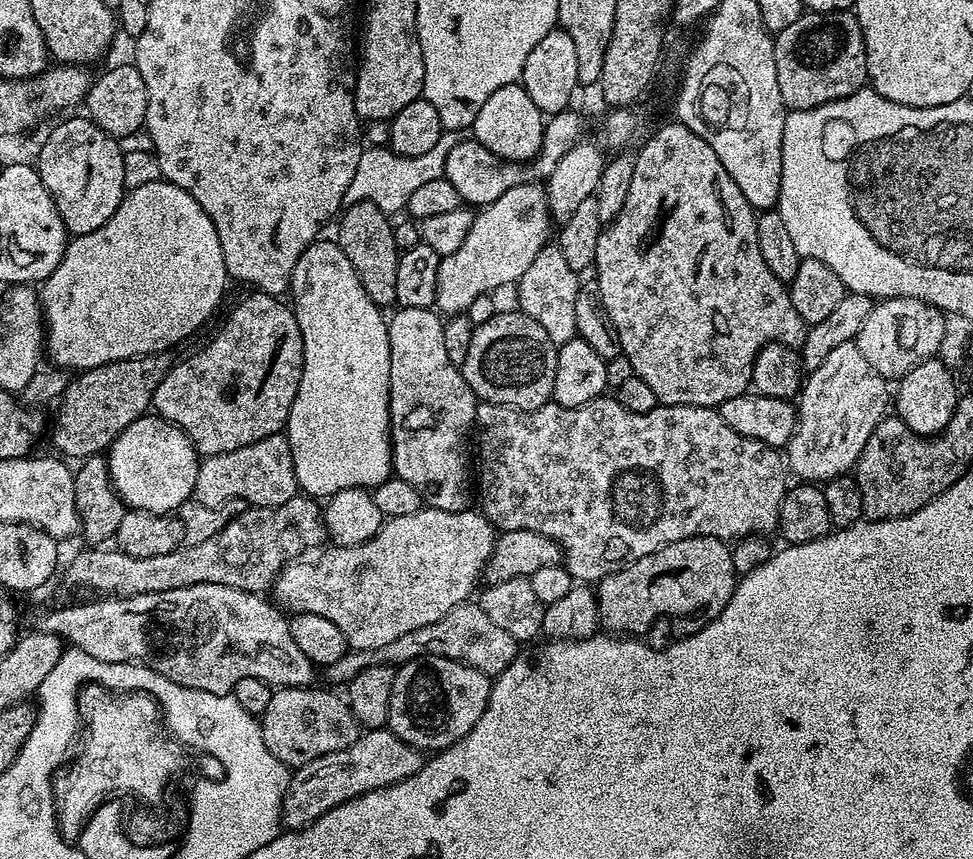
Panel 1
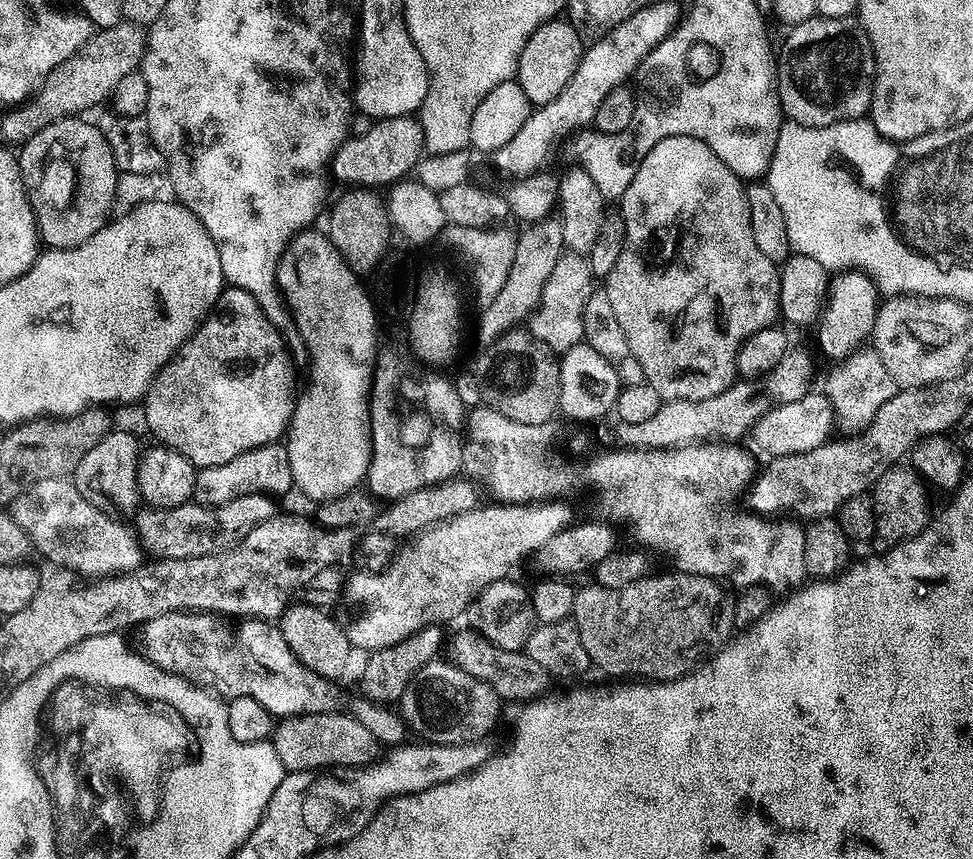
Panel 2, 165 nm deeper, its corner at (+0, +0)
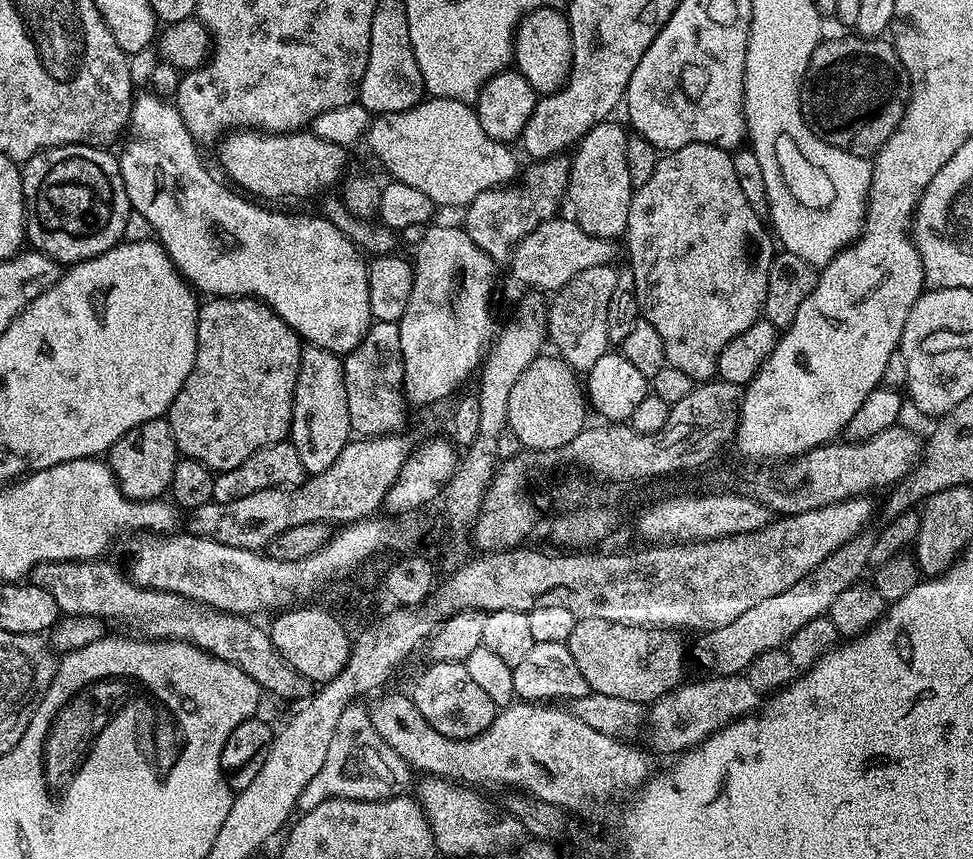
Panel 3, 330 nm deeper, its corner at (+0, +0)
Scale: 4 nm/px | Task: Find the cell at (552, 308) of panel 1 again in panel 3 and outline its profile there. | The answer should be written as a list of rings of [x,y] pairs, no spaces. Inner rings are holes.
[[[605,262],[590,266],[570,278],[561,286],[547,305],[548,309],[548,335],[547,339],[553,344],[561,360],[565,360],[577,374],[587,374],[602,358],[602,354],[609,351],[608,343],[608,307],[610,298],[614,294],[616,285],[615,267]]]

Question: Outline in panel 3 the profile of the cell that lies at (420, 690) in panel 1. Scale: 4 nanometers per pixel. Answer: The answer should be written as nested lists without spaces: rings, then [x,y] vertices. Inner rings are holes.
[[[435,662],[427,665],[429,668],[416,680],[416,685],[410,689],[412,701],[418,706],[422,718],[438,730],[438,734],[446,734],[455,740],[469,740],[494,722],[498,708],[485,693],[470,678],[464,669],[463,663],[438,664]]]

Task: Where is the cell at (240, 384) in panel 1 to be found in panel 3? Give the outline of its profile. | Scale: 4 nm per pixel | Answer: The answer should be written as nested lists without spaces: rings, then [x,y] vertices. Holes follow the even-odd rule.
[[[254,296],[212,298],[200,309],[196,320],[196,361],[182,390],[166,413],[179,455],[196,460],[219,474],[242,466],[250,454],[289,439],[292,399],[298,378],[302,341],[269,304]]]

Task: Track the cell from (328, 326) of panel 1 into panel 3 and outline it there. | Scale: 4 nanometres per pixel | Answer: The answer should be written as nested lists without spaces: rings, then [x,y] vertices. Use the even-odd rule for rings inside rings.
[[[155,94],[148,96],[137,95],[132,105],[132,118],[126,129],[126,139],[123,141],[124,153],[119,153],[120,173],[122,182],[126,186],[128,201],[132,203],[132,211],[138,214],[146,214],[146,222],[150,222],[155,239],[168,252],[168,257],[176,263],[176,268],[183,273],[184,277],[195,288],[197,293],[209,292],[207,295],[212,298],[227,298],[229,296],[254,296],[264,301],[289,324],[301,341],[313,344],[319,348],[325,348],[328,352],[347,354],[353,352],[362,342],[362,338],[368,333],[368,327],[374,322],[370,310],[370,286],[368,285],[368,266],[361,249],[353,244],[338,226],[334,226],[323,215],[316,216],[291,216],[288,212],[271,212],[271,207],[260,202],[253,202],[245,198],[239,191],[233,190],[227,183],[219,184],[206,169],[200,165],[200,152],[197,141],[193,140],[190,130],[182,122],[180,111],[176,109],[175,103],[169,102],[165,97]]]

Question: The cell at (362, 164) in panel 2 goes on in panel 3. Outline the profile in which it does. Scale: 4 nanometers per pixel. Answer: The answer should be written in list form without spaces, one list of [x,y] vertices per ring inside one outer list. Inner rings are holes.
[[[237,130],[223,137],[219,148],[220,164],[229,176],[227,179],[237,189],[253,192],[248,194],[264,202],[272,202],[268,200],[276,200],[279,196],[316,196],[336,183],[337,187],[345,175],[349,155],[342,146],[326,142],[310,130],[279,134]]]

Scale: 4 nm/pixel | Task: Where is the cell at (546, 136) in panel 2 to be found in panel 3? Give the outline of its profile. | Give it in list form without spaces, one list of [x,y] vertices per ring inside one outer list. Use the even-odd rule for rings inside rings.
[[[549,155],[539,162],[532,162],[525,172],[523,169],[518,182],[495,186],[478,194],[478,198],[474,198],[466,206],[465,212],[468,213],[462,221],[468,236],[483,252],[490,254],[492,260],[507,261],[518,241],[540,223],[555,217],[561,211],[560,200],[562,204],[568,191],[569,167],[570,160],[567,155]]]

